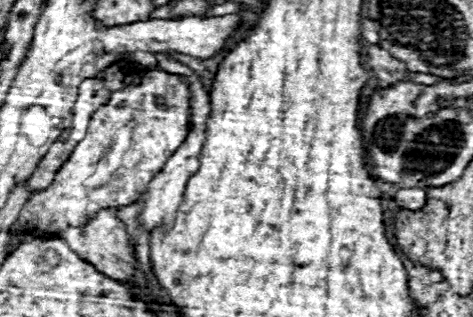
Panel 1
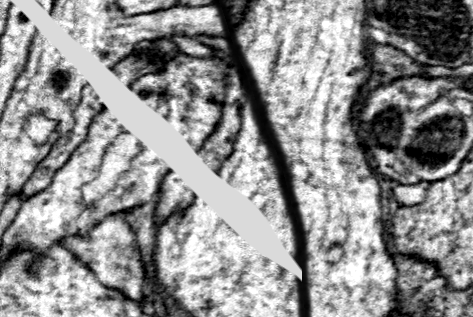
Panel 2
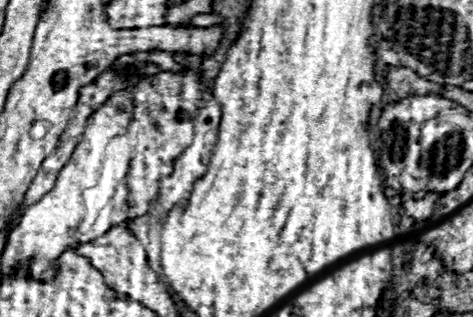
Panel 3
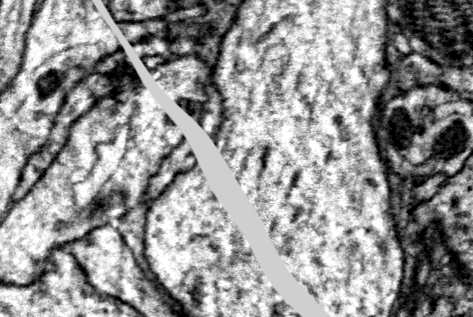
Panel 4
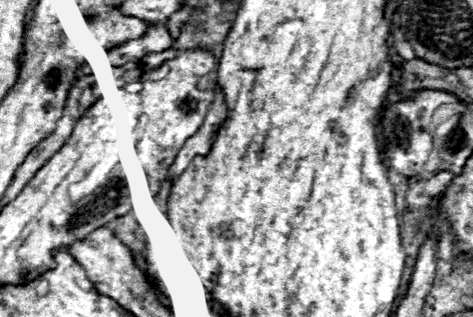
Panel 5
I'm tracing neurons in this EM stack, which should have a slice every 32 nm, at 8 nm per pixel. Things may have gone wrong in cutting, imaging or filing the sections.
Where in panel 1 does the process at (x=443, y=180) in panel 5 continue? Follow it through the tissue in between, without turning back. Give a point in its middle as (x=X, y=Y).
(x=412, y=199)

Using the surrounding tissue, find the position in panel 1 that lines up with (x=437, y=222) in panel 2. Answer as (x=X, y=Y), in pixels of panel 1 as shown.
(x=440, y=224)

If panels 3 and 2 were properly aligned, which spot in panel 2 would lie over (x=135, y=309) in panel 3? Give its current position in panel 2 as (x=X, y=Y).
(x=127, y=306)

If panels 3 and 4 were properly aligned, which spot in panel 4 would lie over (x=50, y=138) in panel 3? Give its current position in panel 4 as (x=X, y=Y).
(x=38, y=141)

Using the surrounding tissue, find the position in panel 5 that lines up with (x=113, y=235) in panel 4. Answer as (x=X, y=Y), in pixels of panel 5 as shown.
(x=111, y=234)

